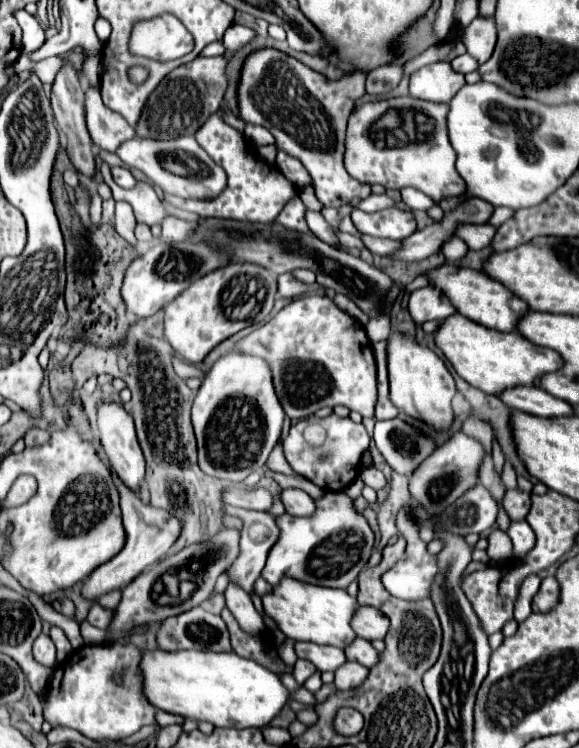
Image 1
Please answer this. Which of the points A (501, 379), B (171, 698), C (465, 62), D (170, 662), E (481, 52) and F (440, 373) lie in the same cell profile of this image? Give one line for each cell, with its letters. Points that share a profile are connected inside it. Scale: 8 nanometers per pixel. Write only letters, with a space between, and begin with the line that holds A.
A
B D
C
E
F

